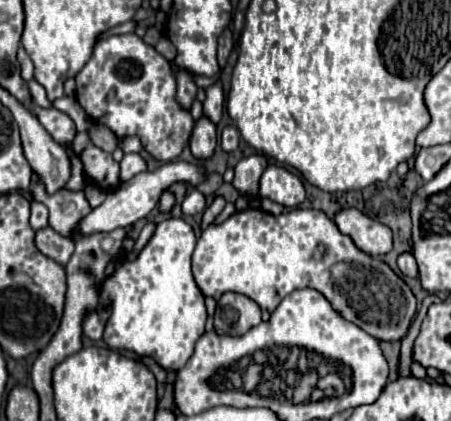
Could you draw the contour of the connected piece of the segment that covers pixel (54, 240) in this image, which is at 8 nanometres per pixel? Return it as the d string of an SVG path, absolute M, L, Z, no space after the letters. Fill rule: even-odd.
M43 228L35 234L35 244L37 248L49 256L51 260L59 262L61 266L67 264L67 258L71 258L71 250L75 250L75 242L63 238L61 234L57 234L51 228Z

